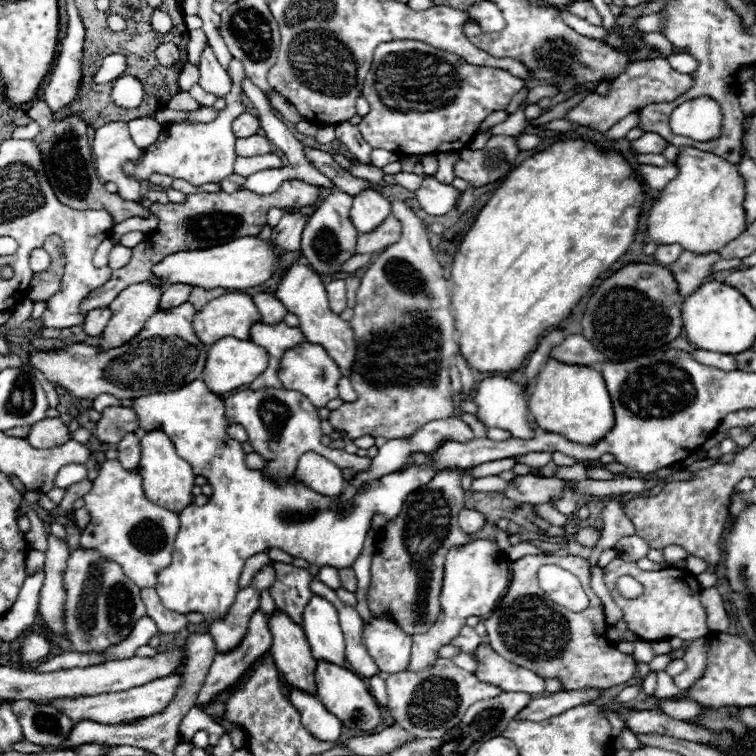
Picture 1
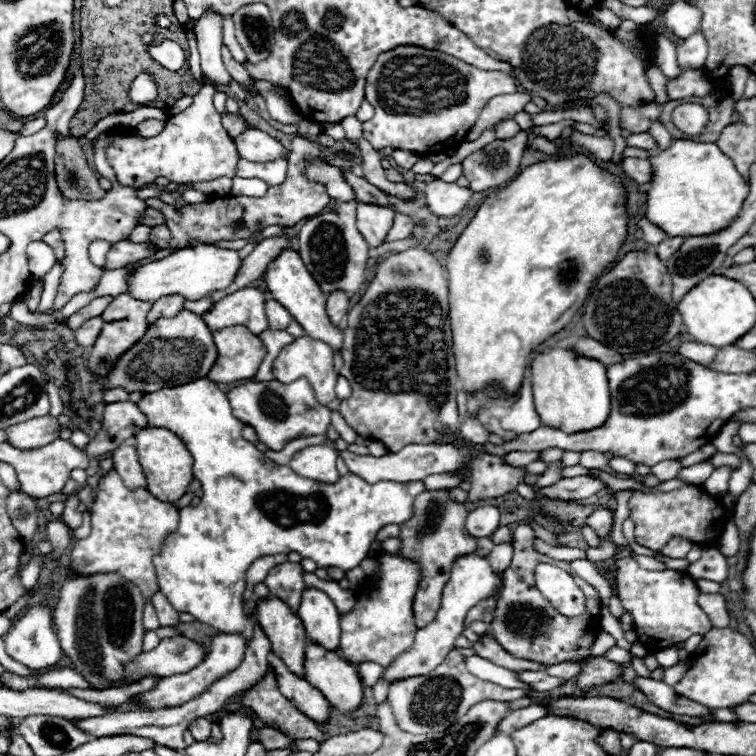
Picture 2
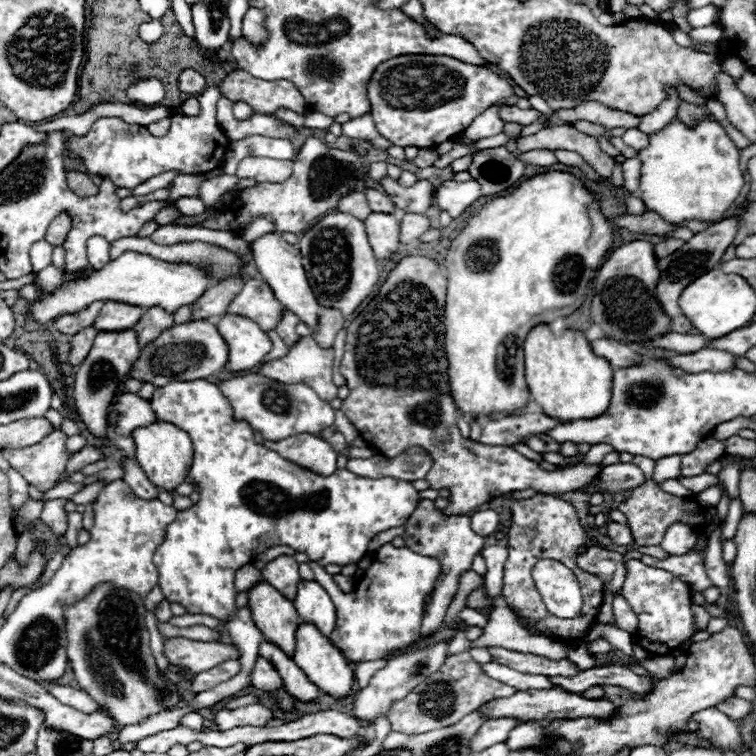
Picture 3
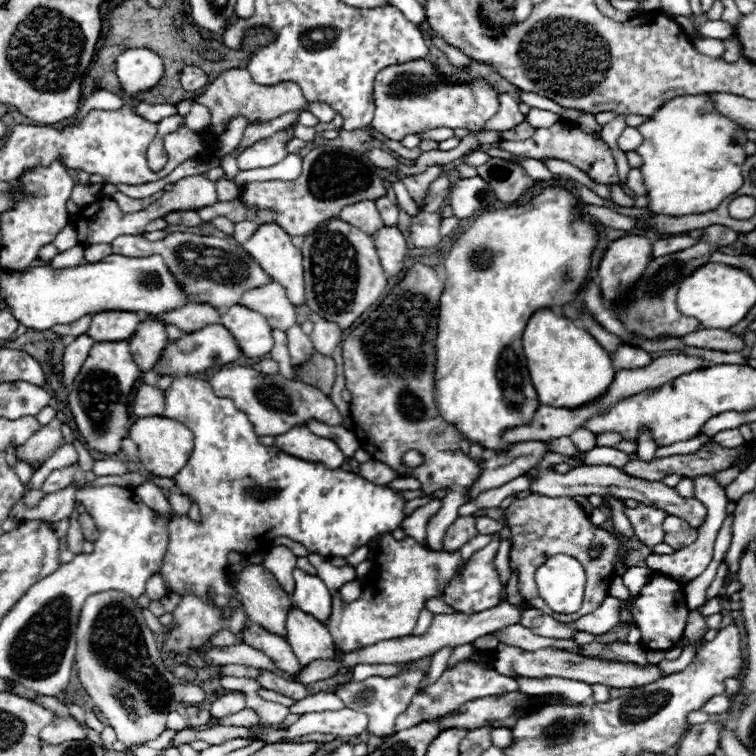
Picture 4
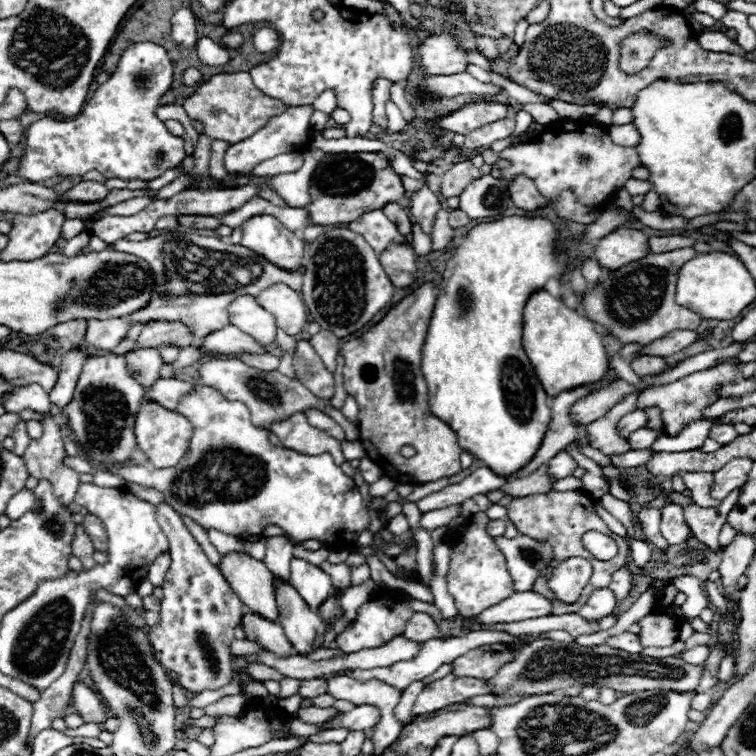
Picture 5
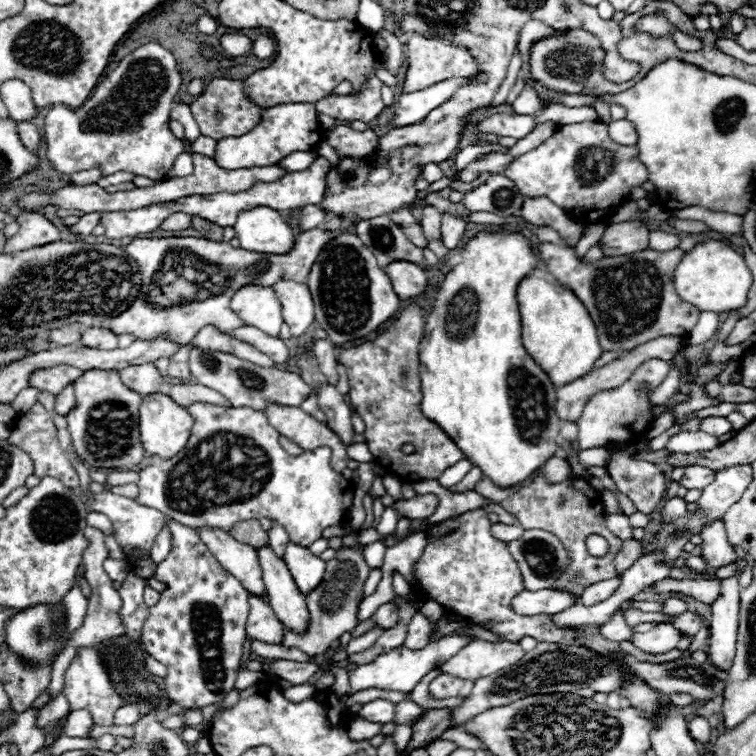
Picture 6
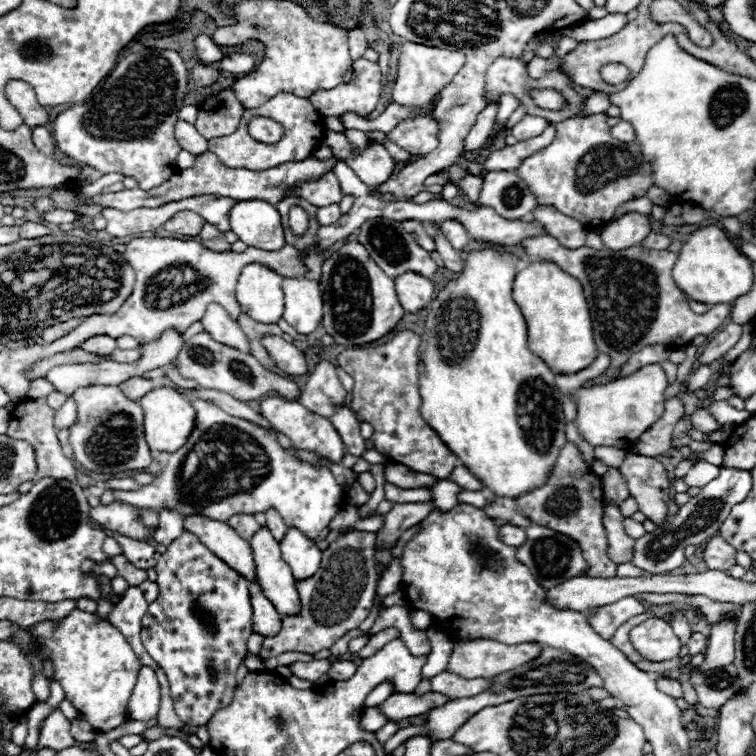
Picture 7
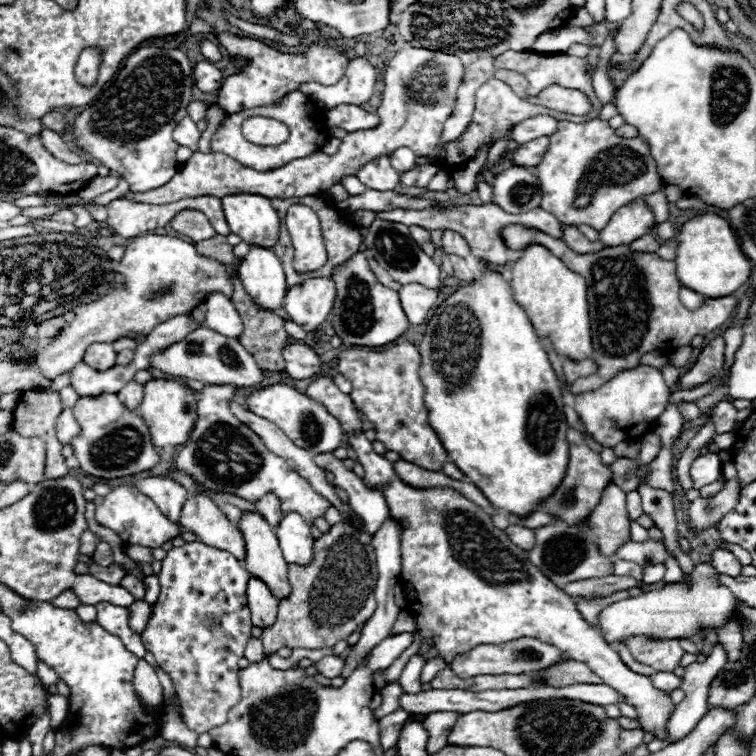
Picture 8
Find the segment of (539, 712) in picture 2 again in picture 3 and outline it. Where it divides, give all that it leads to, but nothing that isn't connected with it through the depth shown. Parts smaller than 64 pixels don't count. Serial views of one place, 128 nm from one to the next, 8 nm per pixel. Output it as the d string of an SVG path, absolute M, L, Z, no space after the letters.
M506 718L506 720L486 720L486 724L482 724L482 728L478 730L478 736L474 736L474 740L470 742L470 752L482 752L482 748L490 748L496 742L504 742L508 732L516 726L516 720Z

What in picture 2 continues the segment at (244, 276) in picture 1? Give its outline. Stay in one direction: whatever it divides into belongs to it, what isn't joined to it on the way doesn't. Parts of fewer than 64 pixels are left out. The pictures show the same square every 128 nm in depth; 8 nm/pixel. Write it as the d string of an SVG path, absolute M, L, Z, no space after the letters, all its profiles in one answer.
M214 246L182 248L164 260L154 260L142 264L128 276L128 294L138 300L156 302L162 296L182 296L184 300L200 300L214 290L224 290L232 284L242 260L236 250L220 250Z

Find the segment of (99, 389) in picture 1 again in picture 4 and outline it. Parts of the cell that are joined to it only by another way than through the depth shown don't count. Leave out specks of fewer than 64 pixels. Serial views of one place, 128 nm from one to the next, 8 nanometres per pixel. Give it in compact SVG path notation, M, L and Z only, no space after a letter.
M210 324L206 328L202 328L202 332L192 332L192 334L184 334L178 342L168 342L164 356L160 358L160 362L156 364L154 370L160 370L160 374L194 374L194 372L202 372L202 370L210 370L210 368L218 368L224 366L228 362L234 362L236 358L240 358L240 348L238 342L234 340L234 336L230 334L228 328L224 328L222 324Z

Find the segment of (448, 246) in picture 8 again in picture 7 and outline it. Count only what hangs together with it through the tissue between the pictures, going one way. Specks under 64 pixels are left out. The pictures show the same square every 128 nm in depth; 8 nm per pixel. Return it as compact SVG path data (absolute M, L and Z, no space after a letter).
M446 220L446 222L442 222L440 224L440 230L442 230L442 234L446 236L446 240L458 250L458 252L462 252L466 246L468 246L468 232L464 230L464 226L460 224L460 222L456 222L456 220Z

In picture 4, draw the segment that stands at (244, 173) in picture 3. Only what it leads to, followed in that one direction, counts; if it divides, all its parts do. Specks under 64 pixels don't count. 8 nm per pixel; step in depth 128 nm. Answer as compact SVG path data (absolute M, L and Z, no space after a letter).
M288 126L286 130L276 132L270 138L258 140L256 144L252 144L250 148L246 148L236 164L240 170L252 170L252 168L262 168L262 166L272 166L276 162L280 162L288 152L286 152L286 144L294 138L294 130L292 126Z

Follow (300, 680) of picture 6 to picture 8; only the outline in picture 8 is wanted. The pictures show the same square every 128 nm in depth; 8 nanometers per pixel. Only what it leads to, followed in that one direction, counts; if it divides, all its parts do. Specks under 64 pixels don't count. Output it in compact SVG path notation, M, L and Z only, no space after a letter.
M324 656L322 660L318 660L316 662L316 666L318 666L318 672L320 674L324 674L324 676L328 676L328 678L336 678L336 676L340 676L342 674L342 670L344 670L344 658L340 658L340 656Z

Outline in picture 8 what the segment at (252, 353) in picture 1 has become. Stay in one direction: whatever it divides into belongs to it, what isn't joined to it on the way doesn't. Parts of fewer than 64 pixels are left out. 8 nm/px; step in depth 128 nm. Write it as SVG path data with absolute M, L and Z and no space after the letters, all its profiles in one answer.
M250 244L250 252L244 256L240 268L240 278L246 292L260 308L278 310L286 296L286 276L282 260L270 250Z

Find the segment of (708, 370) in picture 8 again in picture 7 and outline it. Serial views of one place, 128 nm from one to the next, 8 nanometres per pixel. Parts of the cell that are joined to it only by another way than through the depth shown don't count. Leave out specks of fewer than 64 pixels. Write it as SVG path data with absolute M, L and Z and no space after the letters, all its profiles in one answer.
M730 322L722 332L718 332L708 342L708 346L704 348L704 352L700 356L700 366L706 366L706 364L712 364L714 360L720 360L738 342L740 336L742 336L742 326Z

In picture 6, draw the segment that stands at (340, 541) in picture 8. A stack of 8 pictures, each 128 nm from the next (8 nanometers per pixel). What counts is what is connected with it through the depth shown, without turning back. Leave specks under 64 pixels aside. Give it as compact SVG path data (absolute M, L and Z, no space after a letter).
M368 528L368 530L360 530L356 538L358 542L354 546L348 546L348 548L342 546L336 550L336 558L326 562L326 576L322 584L318 584L318 588L314 588L310 594L304 596L310 612L308 628L302 634L294 630L284 630L284 638L280 646L298 648L308 656L318 656L326 652L328 646L334 640L338 640L344 632L352 632L358 626L358 606L364 600L364 582L370 574L370 566L362 556L362 548L376 542L380 536L374 528Z

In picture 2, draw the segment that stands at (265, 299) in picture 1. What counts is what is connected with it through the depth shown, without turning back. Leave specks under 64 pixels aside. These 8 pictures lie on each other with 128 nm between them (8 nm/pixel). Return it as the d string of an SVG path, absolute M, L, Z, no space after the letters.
M276 300L266 302L266 316L268 316L272 330L286 330L288 324L294 320L292 314L282 304L278 304Z

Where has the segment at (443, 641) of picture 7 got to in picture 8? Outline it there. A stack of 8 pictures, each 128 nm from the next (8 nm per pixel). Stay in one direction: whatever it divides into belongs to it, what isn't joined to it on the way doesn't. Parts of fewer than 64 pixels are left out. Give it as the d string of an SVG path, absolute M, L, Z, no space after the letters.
M432 658L432 660L428 660L426 664L424 664L424 668L422 668L420 681L421 683L428 683L442 668L446 668L446 664L440 660L440 658Z

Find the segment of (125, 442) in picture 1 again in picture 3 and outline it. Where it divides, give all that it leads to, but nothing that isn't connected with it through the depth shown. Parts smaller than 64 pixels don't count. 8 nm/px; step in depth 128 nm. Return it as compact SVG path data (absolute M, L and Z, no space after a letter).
M126 458L126 460L122 460L122 464L124 464L124 468L126 468L126 474L124 474L122 480L130 486L130 490L132 490L138 498L146 498L146 500L158 498L158 488L146 478L146 474L142 472L142 468L140 468L134 460Z

